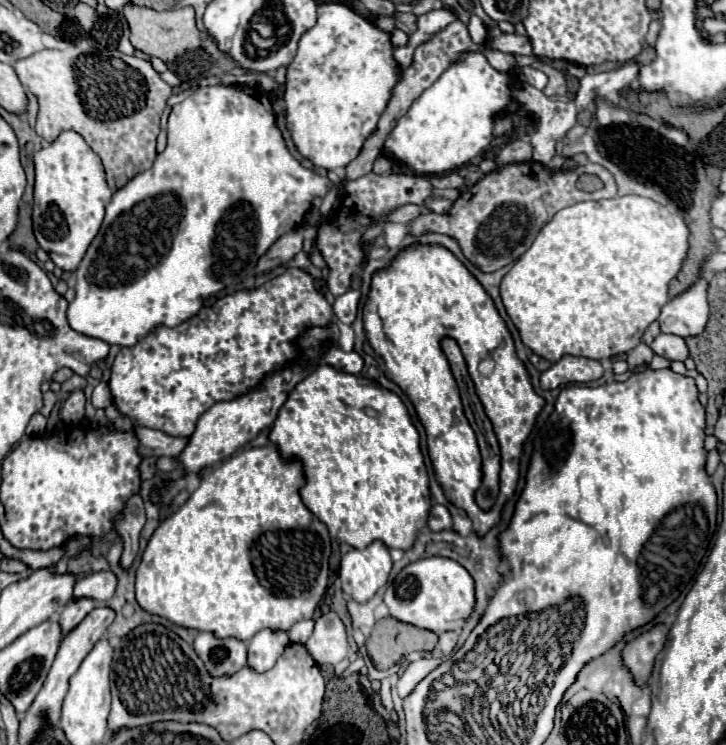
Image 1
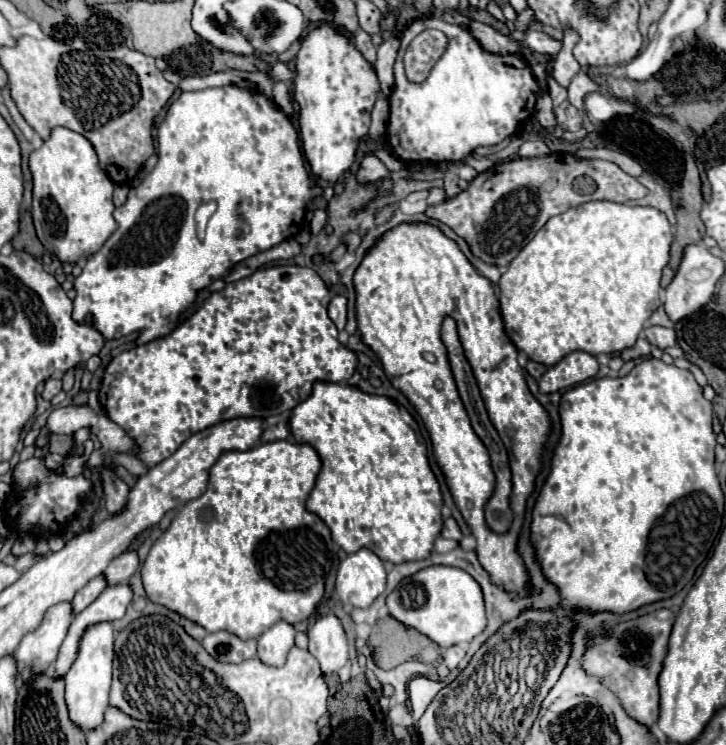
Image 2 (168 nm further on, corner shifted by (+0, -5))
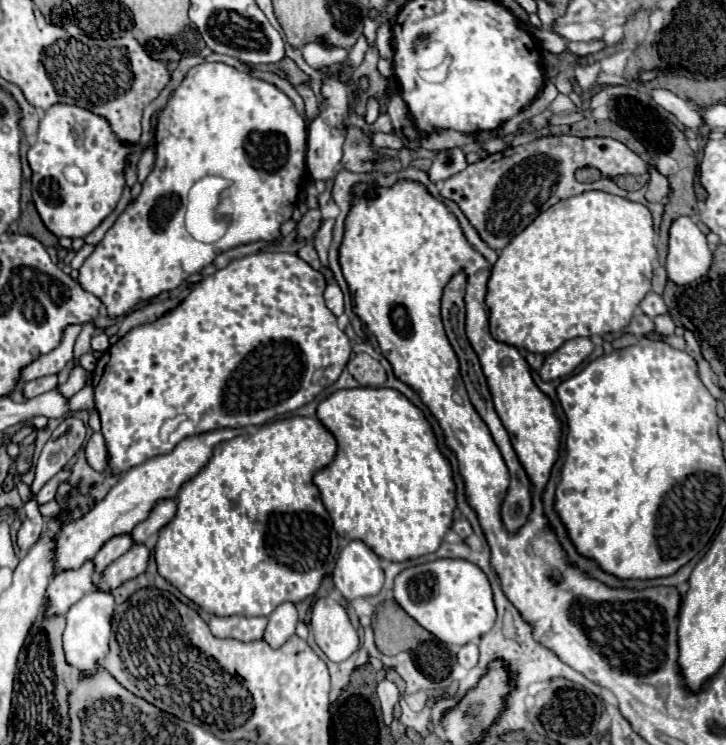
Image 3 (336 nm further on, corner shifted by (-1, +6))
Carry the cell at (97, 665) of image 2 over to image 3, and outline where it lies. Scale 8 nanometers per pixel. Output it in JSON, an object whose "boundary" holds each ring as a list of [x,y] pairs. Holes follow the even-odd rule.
{"boundary":[[[92,590],[84,598],[80,598],[66,612],[66,630],[64,630],[64,652],[66,660],[78,670],[90,674],[94,670],[96,660],[104,660],[108,652],[108,640],[112,634],[112,612],[114,612],[114,596],[112,592]]]}

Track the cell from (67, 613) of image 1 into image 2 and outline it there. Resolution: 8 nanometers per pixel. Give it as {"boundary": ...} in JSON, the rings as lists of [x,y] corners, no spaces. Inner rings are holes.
{"boundary":[[[99,575],[99,577],[93,579],[93,581],[89,581],[89,583],[73,597],[73,601],[71,601],[73,615],[77,615],[77,613],[81,613],[85,607],[89,607],[89,605],[101,595],[101,591],[103,591],[105,587],[107,587],[107,583],[105,583],[103,575]]]}

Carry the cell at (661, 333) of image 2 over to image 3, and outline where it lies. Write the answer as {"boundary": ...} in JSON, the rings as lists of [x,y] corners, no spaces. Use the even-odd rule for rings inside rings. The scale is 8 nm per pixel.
{"boundary":[[[648,292],[648,294],[644,296],[644,300],[640,302],[640,310],[642,310],[646,316],[654,318],[654,316],[658,316],[658,314],[666,314],[666,304],[664,304],[664,300],[662,300],[660,294]]]}

